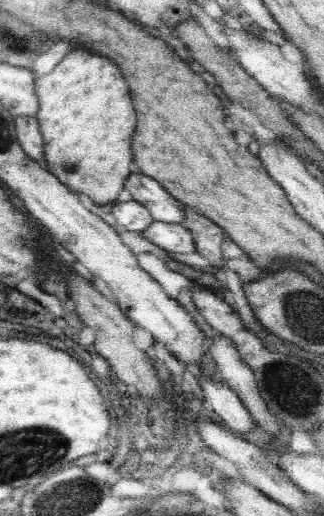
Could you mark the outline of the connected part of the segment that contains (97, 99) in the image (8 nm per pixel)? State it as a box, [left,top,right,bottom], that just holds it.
[34,50,134,207]

